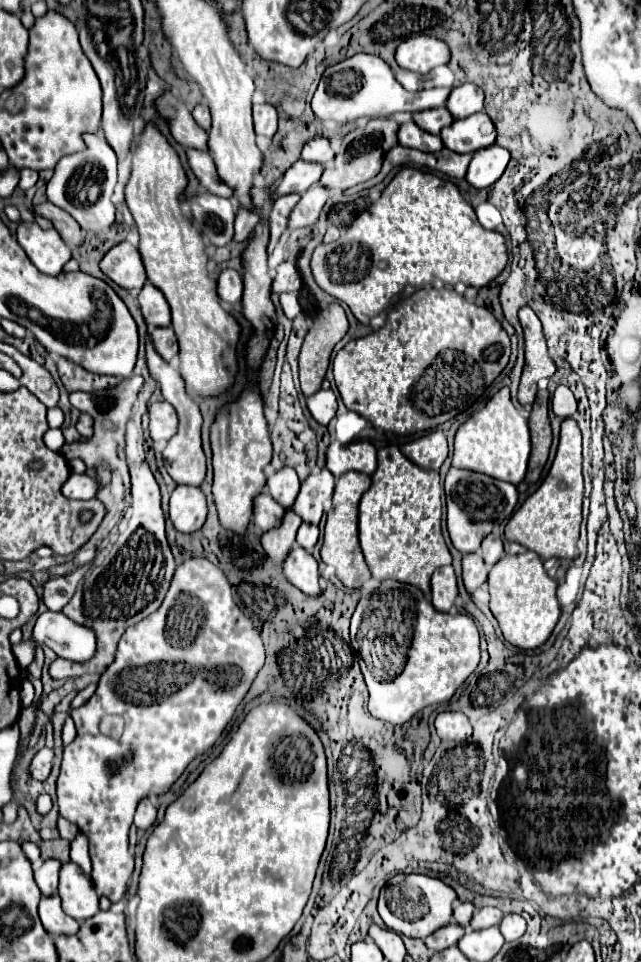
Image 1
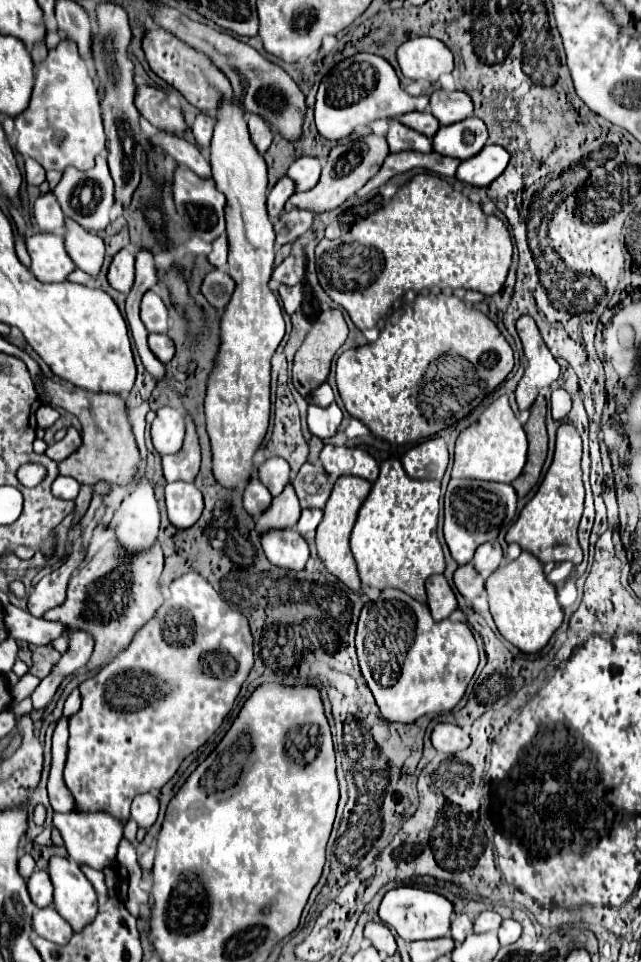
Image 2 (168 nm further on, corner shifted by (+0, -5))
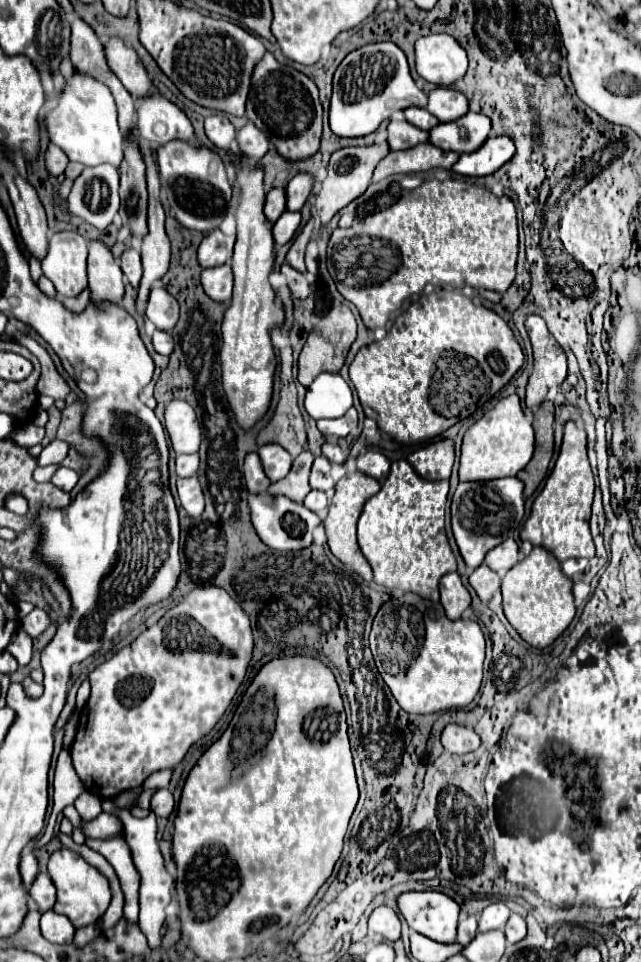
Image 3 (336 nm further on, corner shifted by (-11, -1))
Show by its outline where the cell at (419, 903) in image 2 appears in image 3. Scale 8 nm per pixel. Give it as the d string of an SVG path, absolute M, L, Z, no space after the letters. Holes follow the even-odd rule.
M407 891L397 899L407 925L439 943L453 943L457 937L459 905L439 891Z

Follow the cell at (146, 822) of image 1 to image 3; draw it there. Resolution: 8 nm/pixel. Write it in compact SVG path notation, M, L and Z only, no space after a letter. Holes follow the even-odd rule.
M159 789L151 797L151 811L155 811L157 817L169 817L173 811L173 795L167 789Z

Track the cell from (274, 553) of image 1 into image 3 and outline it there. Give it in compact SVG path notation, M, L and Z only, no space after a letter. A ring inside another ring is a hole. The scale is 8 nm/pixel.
M309 451L301 453L293 461L291 473L285 479L281 479L269 487L269 495L287 495L287 499L291 499L293 503L303 503L303 499L311 491L311 487L309 487L311 463L313 463L313 455Z

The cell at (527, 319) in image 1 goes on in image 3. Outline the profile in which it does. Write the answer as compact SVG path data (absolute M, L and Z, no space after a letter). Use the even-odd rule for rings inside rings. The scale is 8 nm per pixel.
M529 315L525 327L533 345L533 373L527 383L525 405L533 409L543 403L551 387L559 387L567 377L567 357L539 315Z

